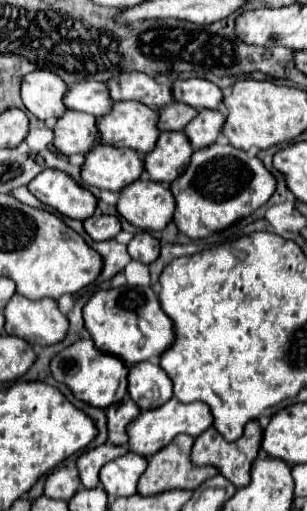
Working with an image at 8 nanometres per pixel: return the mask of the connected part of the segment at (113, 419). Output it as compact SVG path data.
M125 397L123 401L105 409L107 413L107 441L113 445L127 443L127 425L139 415L139 407Z

